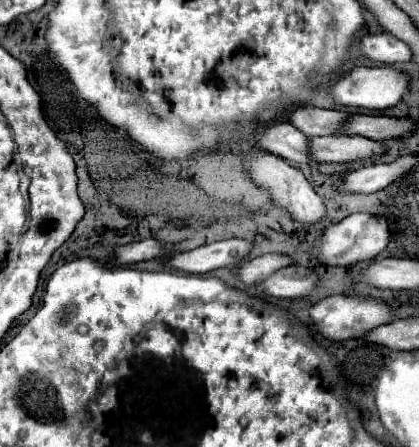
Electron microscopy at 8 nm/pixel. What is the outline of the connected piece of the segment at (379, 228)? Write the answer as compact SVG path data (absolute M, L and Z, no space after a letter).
M356 213L326 229L322 241L312 249L312 257L320 265L354 265L360 261L370 261L388 247L390 237L392 233L388 227L388 219L368 213Z

